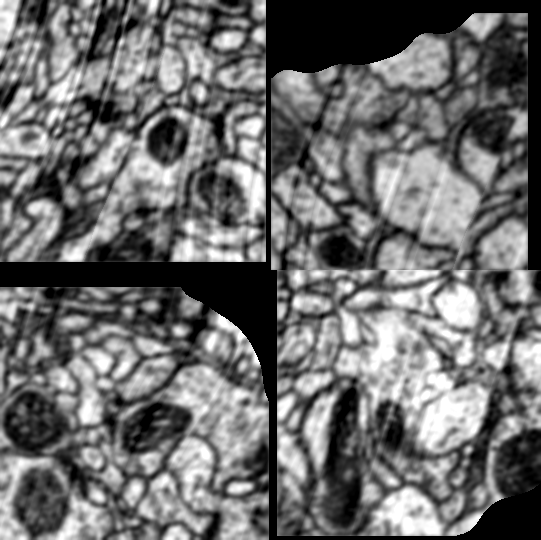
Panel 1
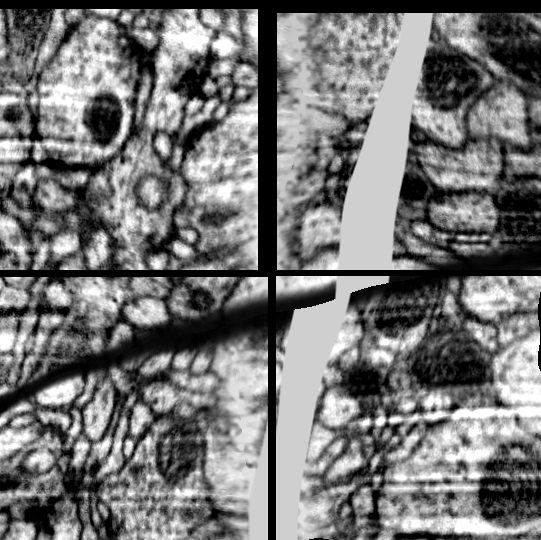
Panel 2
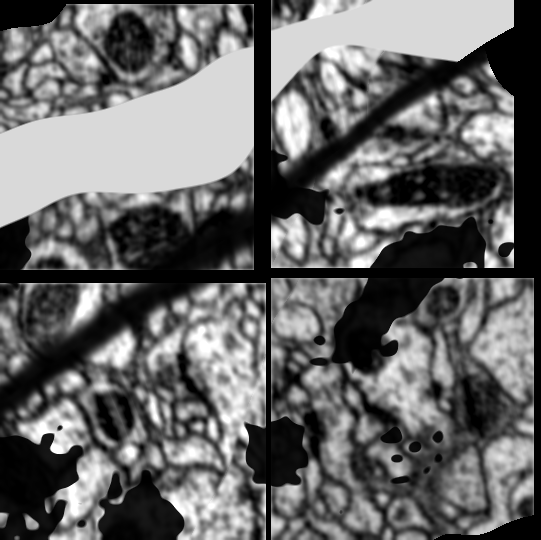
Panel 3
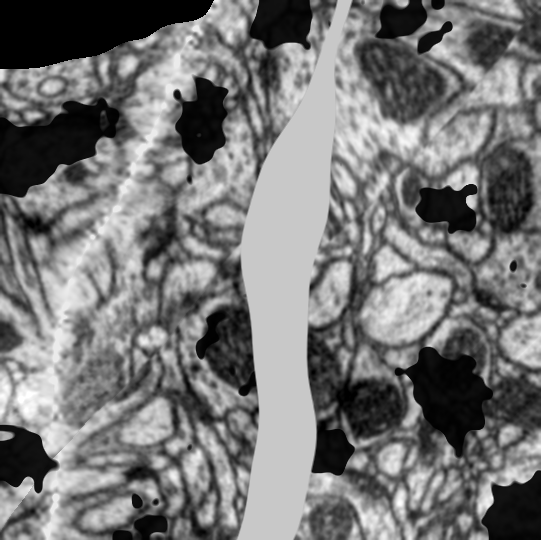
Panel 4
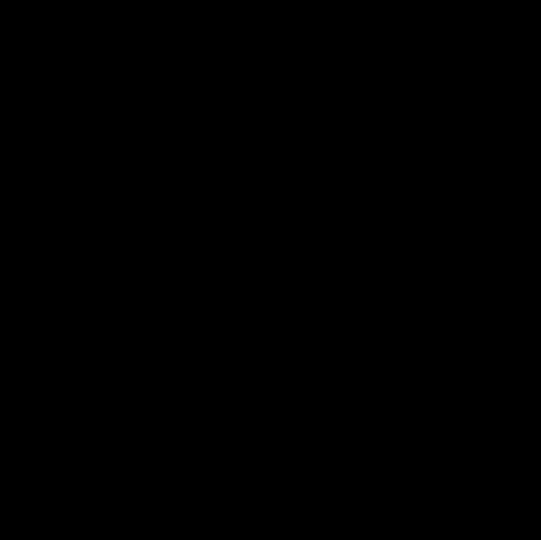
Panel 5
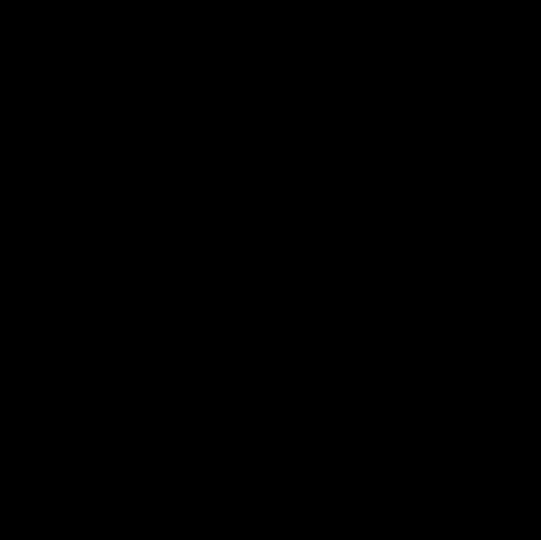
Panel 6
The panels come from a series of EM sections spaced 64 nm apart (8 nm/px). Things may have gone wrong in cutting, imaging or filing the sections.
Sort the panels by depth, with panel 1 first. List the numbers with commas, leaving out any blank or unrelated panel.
1, 3, 2, 4

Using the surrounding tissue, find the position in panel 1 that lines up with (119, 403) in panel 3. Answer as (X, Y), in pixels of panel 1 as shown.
(351, 260)

